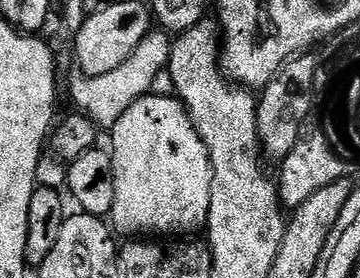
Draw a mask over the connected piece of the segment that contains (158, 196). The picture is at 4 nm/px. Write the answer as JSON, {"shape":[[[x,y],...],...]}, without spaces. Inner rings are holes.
{"shape":[[[146,95],[116,121],[109,135],[116,181],[116,201],[112,201],[109,213],[113,230],[119,236],[126,235],[122,237],[186,237],[189,231],[201,232],[208,221],[212,171],[208,149],[196,133],[182,100],[174,95]]]}

